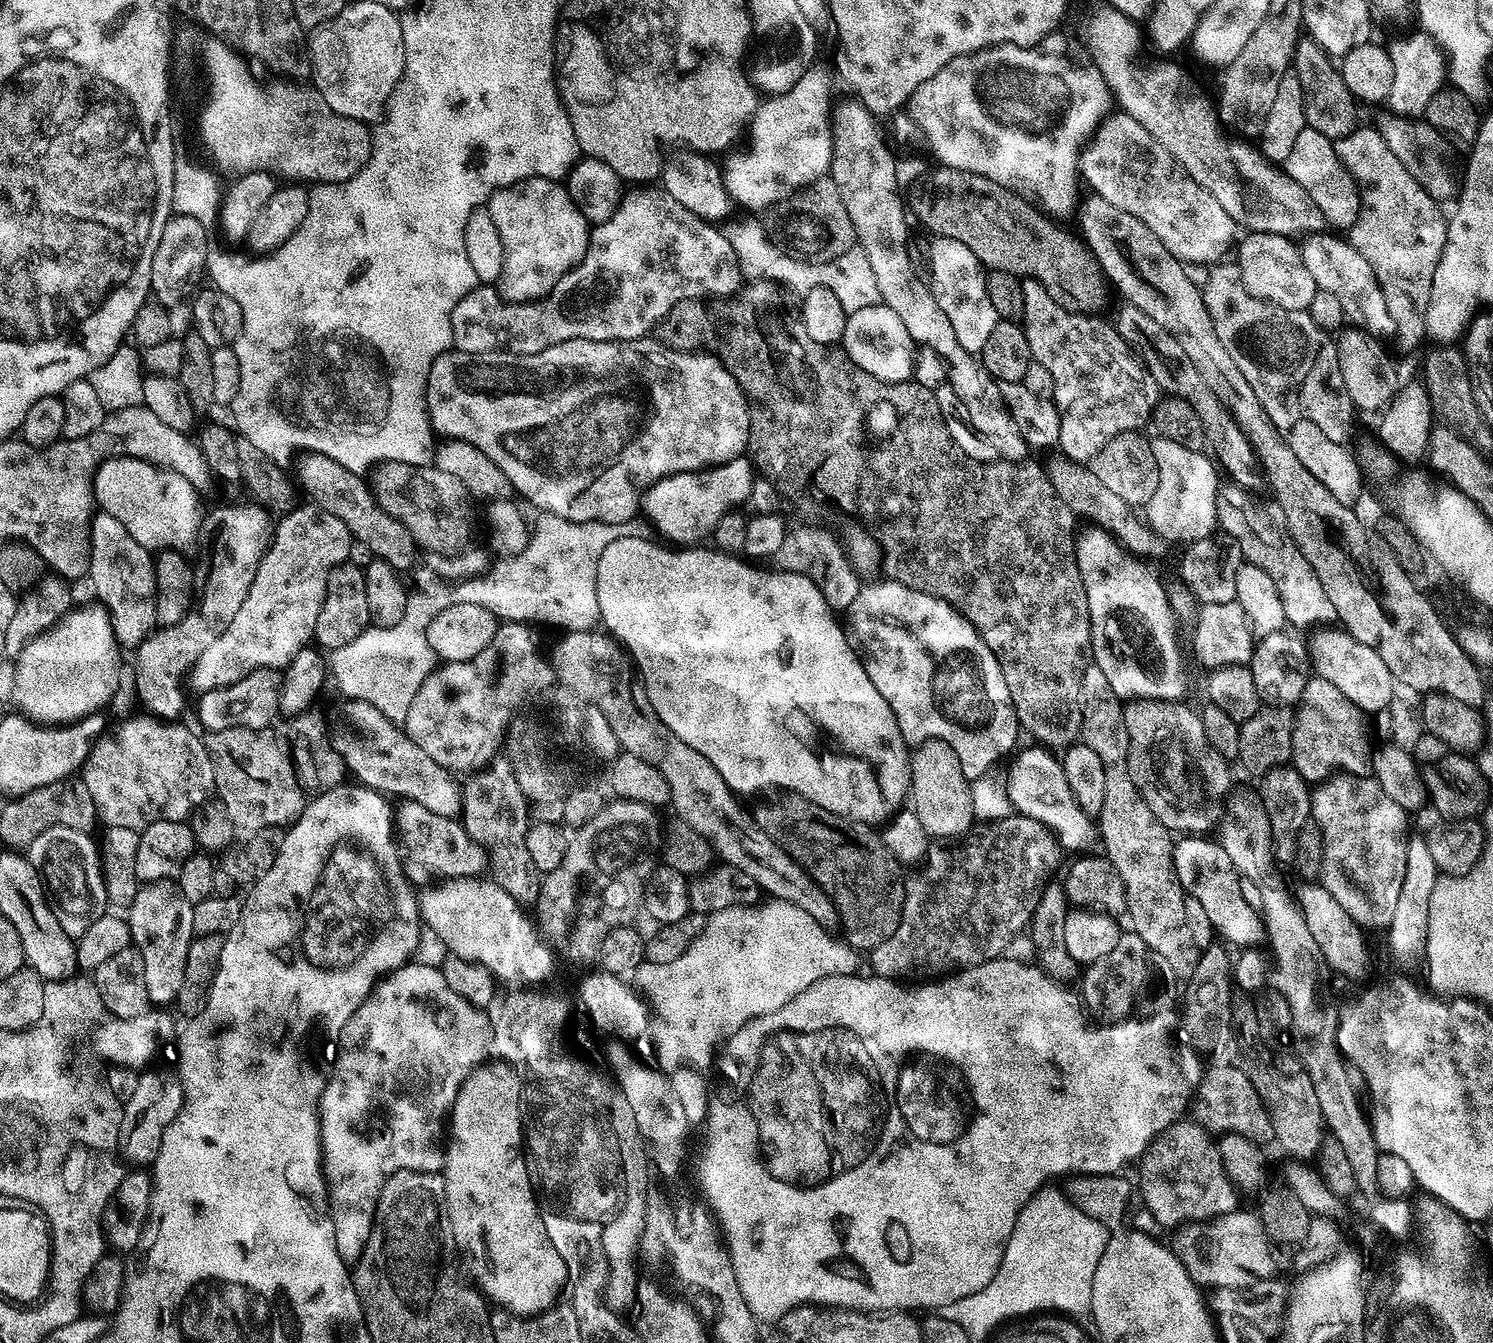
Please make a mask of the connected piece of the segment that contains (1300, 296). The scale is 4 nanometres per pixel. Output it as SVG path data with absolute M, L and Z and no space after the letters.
M1280 232L1256 236L1242 263L1246 270L1246 290L1250 290L1250 298L1266 306L1281 308L1295 316L1311 317L1312 311L1326 294L1318 286L1318 278L1314 278L1314 274L1310 274L1306 267L1306 262L1302 262L1298 250L1294 250L1288 241L1287 235Z

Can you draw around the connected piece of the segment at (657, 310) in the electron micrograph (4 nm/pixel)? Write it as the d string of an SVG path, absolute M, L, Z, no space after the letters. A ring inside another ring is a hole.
M648 186L643 190L632 190L632 192L623 197L619 208L614 215L606 222L595 225L591 229L588 239L588 251L583 253L582 259L571 272L567 272L559 283L556 284L554 291L547 298L539 302L529 302L527 304L514 304L507 302L500 295L499 291L492 286L477 286L473 292L466 294L466 298L462 298L462 302L458 302L458 306L454 306L454 314L452 315L452 343L455 351L458 352L494 352L504 350L513 352L515 356L525 356L526 354L538 354L539 352L547 352L549 348L558 346L562 342L624 342L620 340L636 340L632 342L640 342L645 339L644 336L653 331L656 325L663 320L665 314L672 309L678 302L683 300L700 300L704 296L721 296L727 298L735 296L742 287L742 275L739 268L739 260L735 256L735 252L730 242L724 236L723 231L715 223L707 220L701 220L690 210L686 210L686 206L682 206L682 202L674 202L674 198L670 198L668 193L660 186Z

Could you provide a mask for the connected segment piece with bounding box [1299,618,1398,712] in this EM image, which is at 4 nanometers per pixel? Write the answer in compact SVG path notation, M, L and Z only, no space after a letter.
M1320 618L1313 619L1311 623L1309 628L1301 630L1299 644L1299 654L1308 668L1309 677L1323 684L1332 684L1344 695L1346 702L1350 702L1350 706L1363 712L1382 712L1393 707L1395 700L1392 699L1397 699L1398 693L1388 667L1363 652L1340 623L1332 622L1329 628Z

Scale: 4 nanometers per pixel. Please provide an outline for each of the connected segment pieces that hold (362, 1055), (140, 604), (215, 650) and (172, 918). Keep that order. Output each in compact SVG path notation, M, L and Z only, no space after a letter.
M409 962L403 964L401 968L393 968L387 976L377 983L371 994L362 1002L362 1006L358 1006L358 1010L354 1010L354 1014L348 1019L346 1026L342 1026L337 1039L340 1041L336 1044L336 1069L333 1070L332 1076L330 1072L327 1077L324 1092L320 1096L318 1111L320 1113L322 1173L327 1199L332 1199L330 1215L334 1222L334 1242L338 1246L338 1254L344 1259L345 1264L355 1265L364 1252L374 1222L378 1194L385 1182L395 1172L405 1168L415 1172L443 1173L444 1153L446 1151L446 1117L451 1113L452 1103L456 1100L458 1090L464 1085L464 1079L472 1073L473 1069L480 1067L489 1059L488 1052L492 1048L491 1038L491 1022L487 1011L483 1007L472 1005L466 998L456 994L446 982L446 978L443 977L439 967L419 962Z
M97 511L92 518L89 542L90 556L87 575L90 579L92 578L92 588L97 594L95 597L108 609L108 617L116 635L116 643L121 649L135 650L139 648L141 642L152 635L157 627L156 566L153 553L138 542L134 542L134 538L130 538L130 530L126 530L126 526L118 522L118 518L102 511Z
M311 502L301 503L292 511L283 513L272 533L268 553L258 566L258 574L254 574L254 582L250 582L250 594L246 594L242 610L234 614L234 622L230 622L230 626L222 635L214 638L212 647L207 648L190 669L192 684L197 688L197 693L209 692L211 688L225 688L228 684L238 682L256 668L283 669L292 661L294 654L309 647L316 634L318 610L322 610L322 598L326 594L330 570L334 565L347 561L352 540L350 530L346 530L342 518L326 514L326 510L317 508Z
M161 878L141 883L137 887L134 902L126 909L132 944L144 963L148 998L153 1005L171 1005L182 986L182 974L186 970L186 954L194 939L193 905L193 901L187 900L180 893L179 883L172 881L171 884L168 878Z

